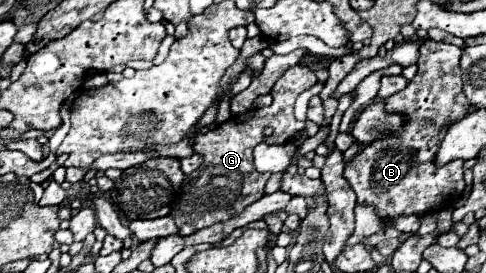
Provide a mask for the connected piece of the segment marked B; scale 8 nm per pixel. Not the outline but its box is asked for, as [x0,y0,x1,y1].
[344,41,470,219]

